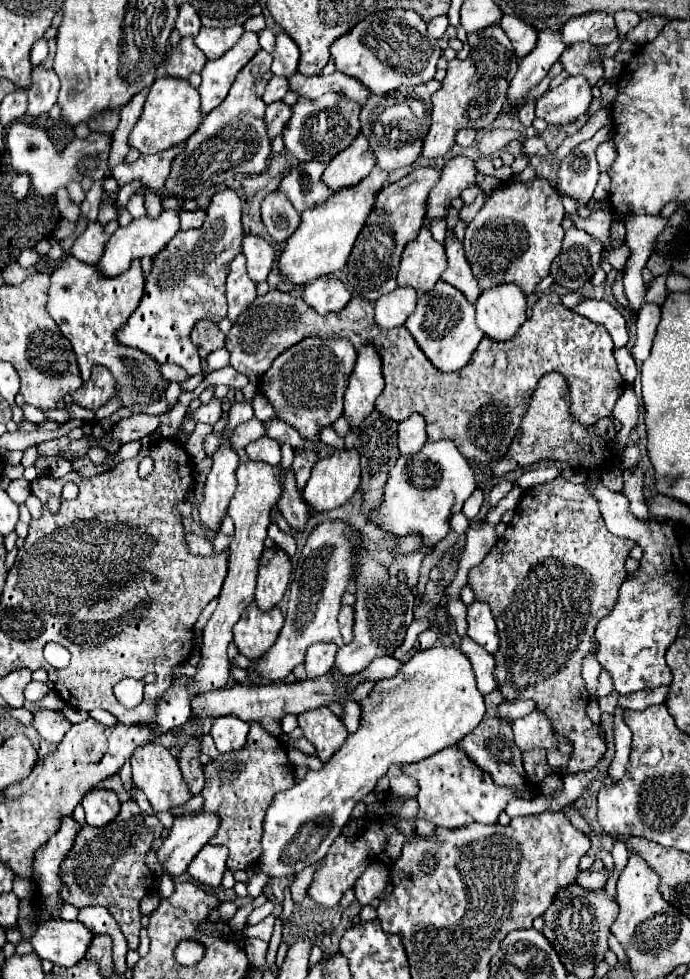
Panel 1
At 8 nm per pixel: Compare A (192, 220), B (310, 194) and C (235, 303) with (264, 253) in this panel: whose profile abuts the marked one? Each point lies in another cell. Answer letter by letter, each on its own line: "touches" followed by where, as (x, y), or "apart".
A: apart
B: apart
C: touches (247, 270)

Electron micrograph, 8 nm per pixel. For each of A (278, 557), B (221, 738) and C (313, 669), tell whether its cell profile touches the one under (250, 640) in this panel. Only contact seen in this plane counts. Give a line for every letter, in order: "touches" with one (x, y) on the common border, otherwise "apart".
A: touches (262, 609)
B: apart
C: apart

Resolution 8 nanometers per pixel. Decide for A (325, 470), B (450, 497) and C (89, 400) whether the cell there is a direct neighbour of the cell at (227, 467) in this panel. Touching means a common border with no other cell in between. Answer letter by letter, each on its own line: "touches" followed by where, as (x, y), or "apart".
A: apart
B: apart
C: apart

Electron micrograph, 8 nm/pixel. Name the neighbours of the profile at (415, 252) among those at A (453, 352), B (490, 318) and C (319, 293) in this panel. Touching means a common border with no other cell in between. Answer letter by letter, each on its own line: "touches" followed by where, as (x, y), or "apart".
A: touches (433, 288)
B: apart
C: apart

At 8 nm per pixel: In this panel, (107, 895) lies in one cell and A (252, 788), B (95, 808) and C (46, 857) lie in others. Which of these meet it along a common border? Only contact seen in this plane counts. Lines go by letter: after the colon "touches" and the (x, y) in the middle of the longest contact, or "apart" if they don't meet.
A: apart
B: touches (106, 823)
C: touches (62, 862)

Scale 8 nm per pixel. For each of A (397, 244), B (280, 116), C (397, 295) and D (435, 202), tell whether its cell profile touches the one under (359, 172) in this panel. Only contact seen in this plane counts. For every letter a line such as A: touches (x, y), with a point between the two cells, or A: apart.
A: apart
B: apart
C: apart
D: apart

